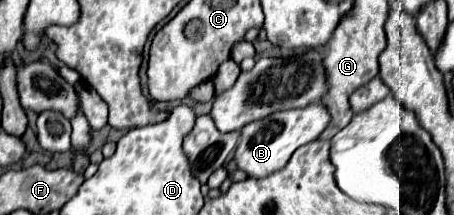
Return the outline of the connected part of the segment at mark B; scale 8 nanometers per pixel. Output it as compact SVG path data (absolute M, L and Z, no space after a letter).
M321 104L283 110L271 114L269 118L263 118L261 122L251 122L239 134L239 142L233 150L233 162L237 164L237 170L247 172L249 178L265 178L283 168L289 162L291 154L299 146L315 140L325 130L327 124L329 124L329 112Z

